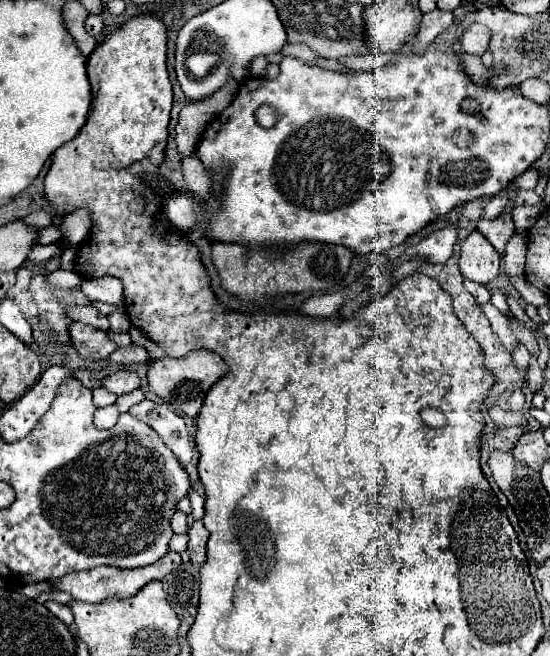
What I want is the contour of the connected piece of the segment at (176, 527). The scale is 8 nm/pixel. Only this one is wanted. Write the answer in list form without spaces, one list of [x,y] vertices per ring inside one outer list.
[[[180,510],[174,512],[174,516],[172,516],[172,530],[178,532],[178,534],[186,534],[188,524],[186,524],[186,514],[184,512],[180,512]]]

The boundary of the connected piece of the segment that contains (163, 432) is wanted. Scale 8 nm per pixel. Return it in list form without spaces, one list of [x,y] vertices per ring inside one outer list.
[[[144,398],[142,402],[134,404],[128,410],[128,414],[154,428],[164,440],[164,444],[178,456],[182,466],[186,466],[192,460],[194,440],[190,438],[184,420],[176,412],[172,412],[166,404],[158,404]]]

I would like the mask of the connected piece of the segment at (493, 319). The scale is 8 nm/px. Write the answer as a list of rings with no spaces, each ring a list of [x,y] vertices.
[[[486,302],[486,304],[482,304],[480,306],[482,308],[482,312],[486,314],[486,318],[490,320],[490,324],[492,324],[492,330],[500,336],[500,340],[504,342],[504,346],[512,352],[514,350],[514,346],[518,344],[516,342],[516,338],[514,338],[514,334],[510,332],[510,326],[508,326],[508,318],[492,304],[492,302]]]

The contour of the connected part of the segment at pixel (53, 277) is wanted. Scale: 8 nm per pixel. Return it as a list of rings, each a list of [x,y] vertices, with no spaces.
[[[62,268],[56,270],[56,272],[52,272],[52,274],[48,274],[46,280],[48,280],[50,286],[58,288],[73,288],[82,282],[82,278],[80,278],[76,272],[72,272],[72,270],[62,270]]]

